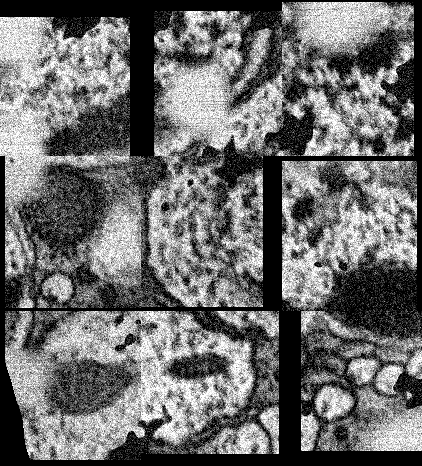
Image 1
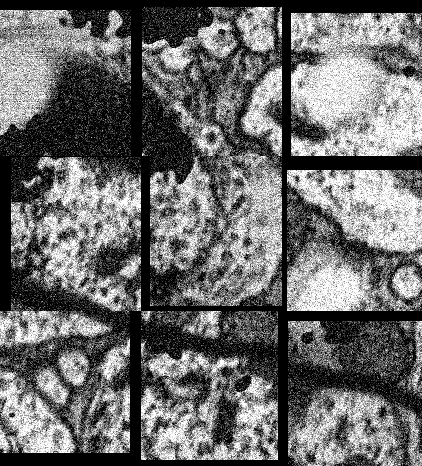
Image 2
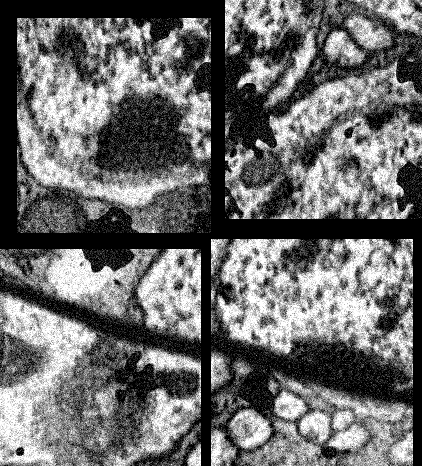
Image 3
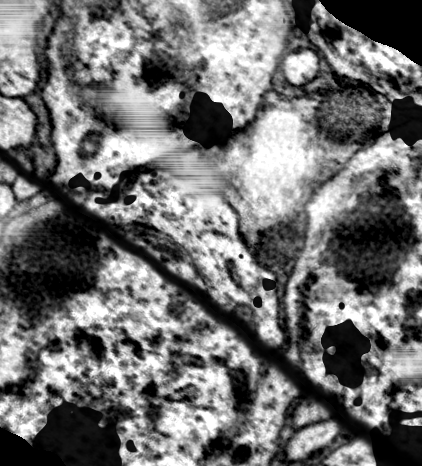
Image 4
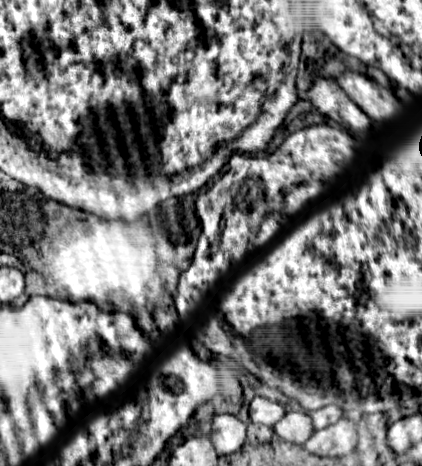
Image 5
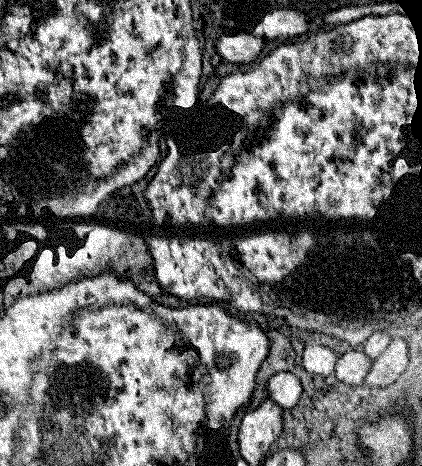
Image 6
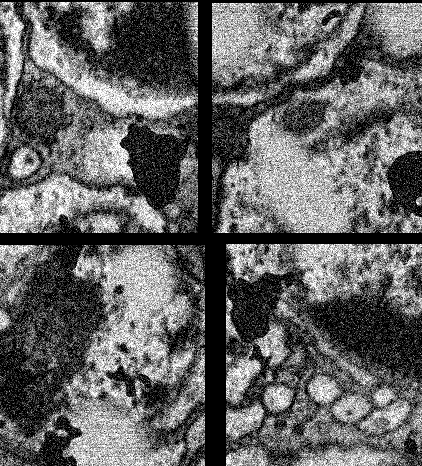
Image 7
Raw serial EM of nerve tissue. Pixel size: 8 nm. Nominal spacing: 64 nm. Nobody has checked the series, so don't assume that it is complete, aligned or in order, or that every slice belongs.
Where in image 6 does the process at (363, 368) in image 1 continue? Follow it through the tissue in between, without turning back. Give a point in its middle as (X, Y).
(316, 360)

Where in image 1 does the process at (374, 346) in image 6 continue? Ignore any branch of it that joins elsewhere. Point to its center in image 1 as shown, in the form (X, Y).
(419, 360)

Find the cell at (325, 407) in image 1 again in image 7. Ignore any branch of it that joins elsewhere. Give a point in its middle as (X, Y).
(276, 399)

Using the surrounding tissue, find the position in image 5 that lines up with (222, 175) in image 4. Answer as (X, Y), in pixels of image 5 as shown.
(148, 307)

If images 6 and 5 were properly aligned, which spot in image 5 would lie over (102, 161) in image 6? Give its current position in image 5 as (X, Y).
(174, 164)

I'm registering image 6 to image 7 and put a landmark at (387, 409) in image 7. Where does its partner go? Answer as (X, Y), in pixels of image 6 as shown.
(391, 349)

